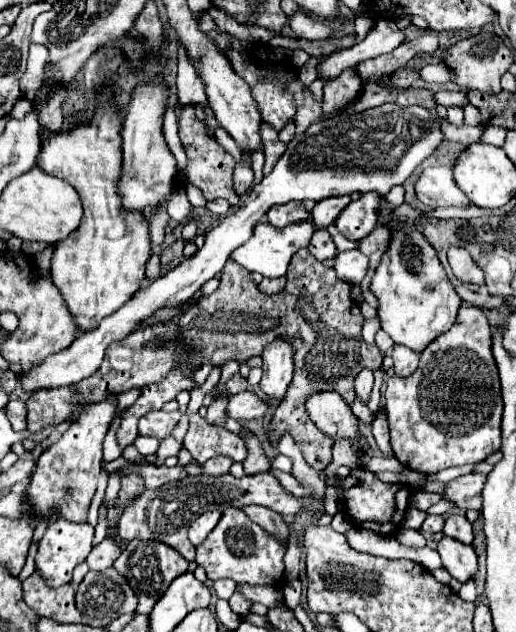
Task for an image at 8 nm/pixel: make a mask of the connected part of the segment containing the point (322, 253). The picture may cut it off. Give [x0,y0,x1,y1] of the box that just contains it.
[309,230,337,262]

